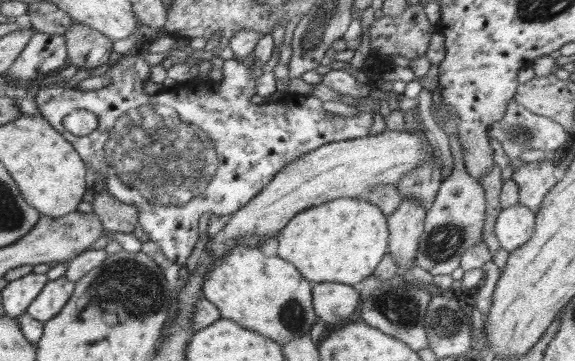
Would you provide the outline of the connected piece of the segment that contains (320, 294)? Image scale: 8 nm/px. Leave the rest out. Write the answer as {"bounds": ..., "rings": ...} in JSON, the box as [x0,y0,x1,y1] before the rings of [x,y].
{"bounds":[311,283,360,325],"rings":[[[312,283],[311,294],[315,314],[330,325],[348,321],[360,301],[359,292],[344,283]]]}

